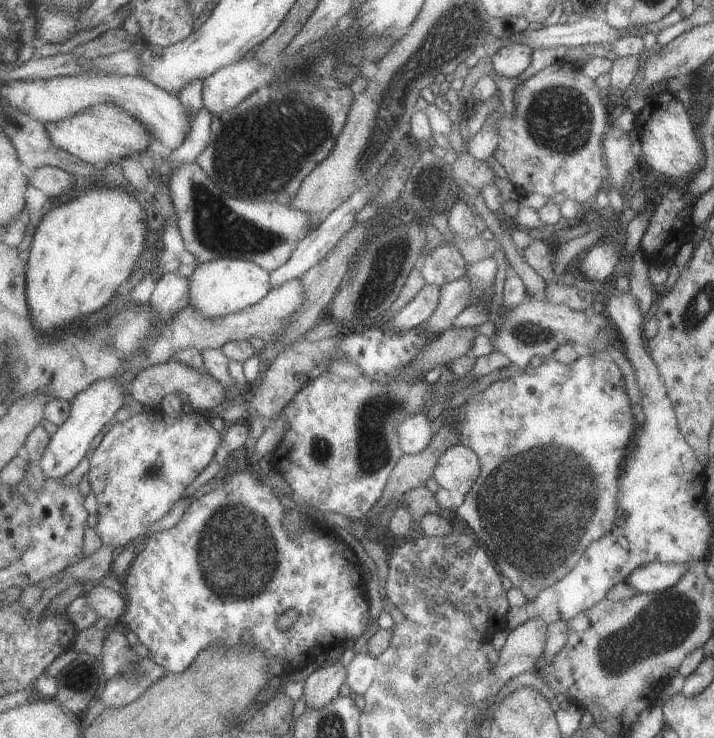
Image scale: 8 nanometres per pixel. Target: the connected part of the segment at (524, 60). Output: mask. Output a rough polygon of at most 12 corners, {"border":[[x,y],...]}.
{"border":[[518,43],[493,56],[494,70],[514,79],[532,62],[533,49]]}

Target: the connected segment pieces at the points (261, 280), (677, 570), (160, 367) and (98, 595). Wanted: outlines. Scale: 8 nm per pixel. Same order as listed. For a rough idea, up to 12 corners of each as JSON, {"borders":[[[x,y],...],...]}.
{"borders":[[[232,257],[200,262],[189,305],[210,319],[265,300],[272,274]],[[651,563],[626,583],[637,593],[674,587],[688,563]],[[172,360],[146,368],[130,398],[163,404],[171,393],[194,410],[226,402],[228,390],[208,371]],[[99,583],[86,597],[98,618],[117,622],[129,602]]]}

